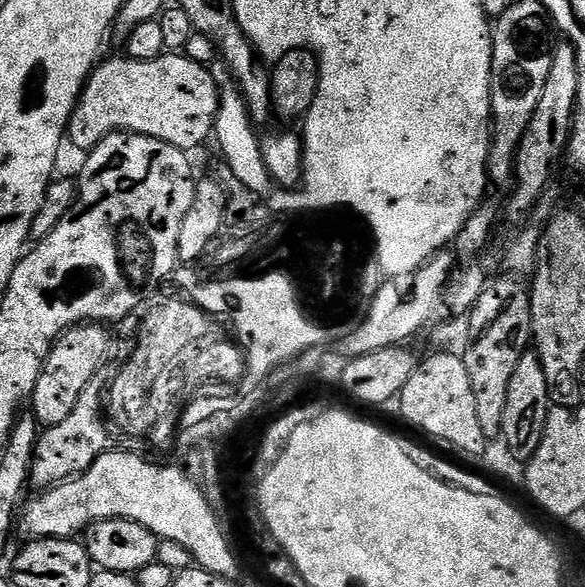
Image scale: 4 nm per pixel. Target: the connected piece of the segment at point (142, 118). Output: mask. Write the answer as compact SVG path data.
M164 53L155 59L122 58L104 58L88 75L87 83L79 94L79 103L67 123L66 138L80 153L91 151L106 135L113 135L116 131L153 137L188 153L194 152L194 147L212 138L219 107L219 91L210 70L204 64L187 58L183 53Z

